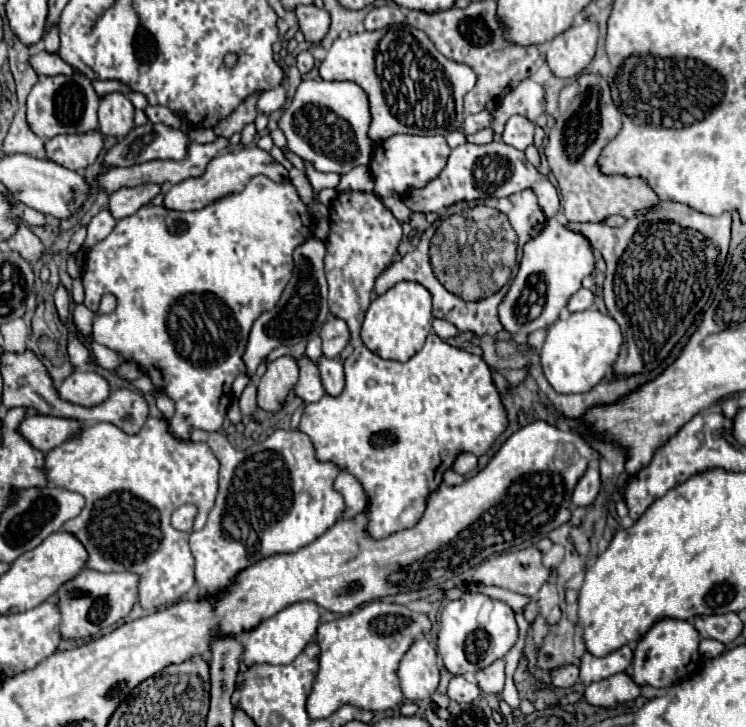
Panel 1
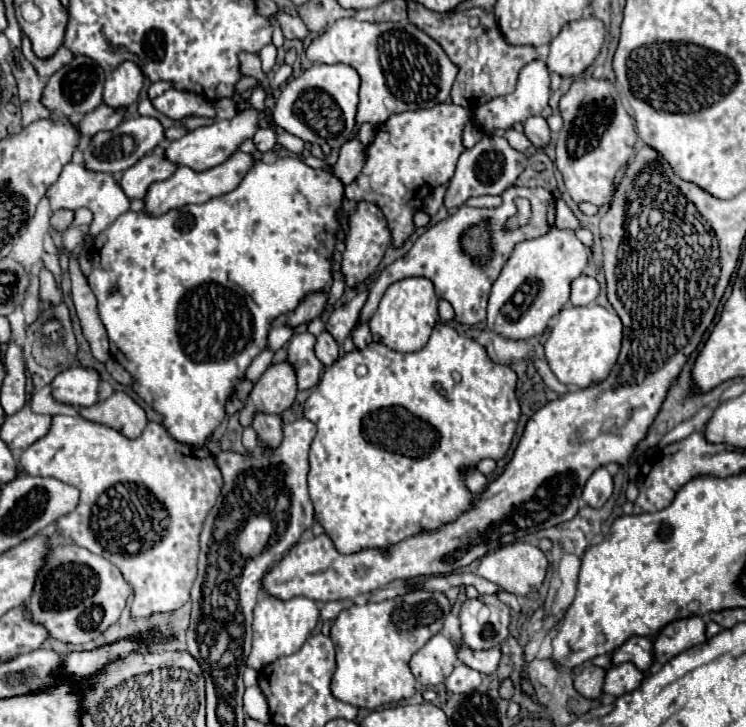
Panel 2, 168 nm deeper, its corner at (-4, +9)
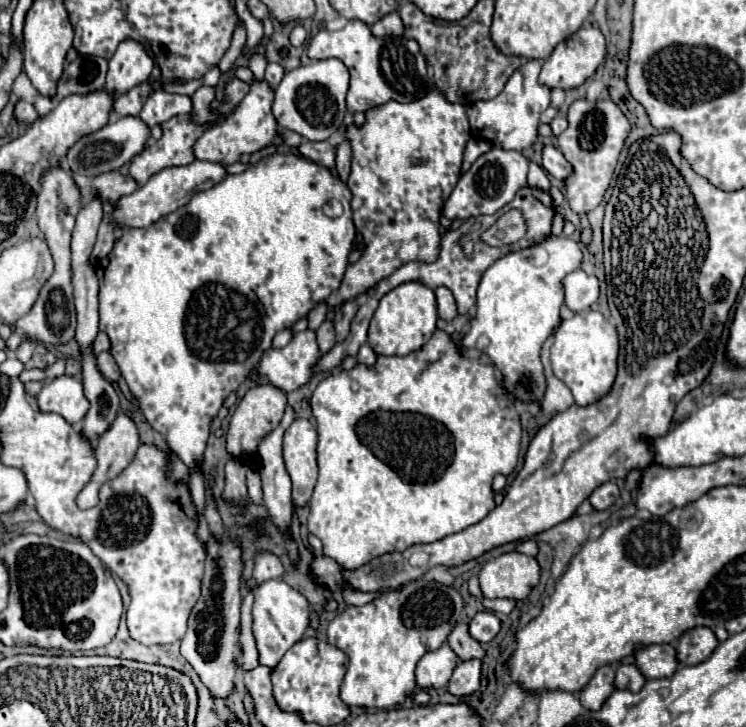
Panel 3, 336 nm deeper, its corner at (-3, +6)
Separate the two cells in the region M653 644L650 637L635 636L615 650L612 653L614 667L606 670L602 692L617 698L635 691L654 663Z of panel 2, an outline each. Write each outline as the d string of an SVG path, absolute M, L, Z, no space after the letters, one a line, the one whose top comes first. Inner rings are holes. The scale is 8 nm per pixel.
M631 637L612 653L612 662L614 665L631 662L637 670L647 673L655 660L653 644L654 640L650 637Z
M631 662L614 665L611 669L606 670L602 692L617 698L617 696L635 691L641 685L644 677L644 673L637 670L637 666Z

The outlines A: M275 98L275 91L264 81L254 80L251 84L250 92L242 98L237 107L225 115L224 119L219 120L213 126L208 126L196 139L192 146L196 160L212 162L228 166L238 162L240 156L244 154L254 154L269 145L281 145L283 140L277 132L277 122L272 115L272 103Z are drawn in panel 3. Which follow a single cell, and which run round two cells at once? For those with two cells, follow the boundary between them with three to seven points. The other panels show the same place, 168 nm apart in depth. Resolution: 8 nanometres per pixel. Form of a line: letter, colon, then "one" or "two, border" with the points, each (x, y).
A: one

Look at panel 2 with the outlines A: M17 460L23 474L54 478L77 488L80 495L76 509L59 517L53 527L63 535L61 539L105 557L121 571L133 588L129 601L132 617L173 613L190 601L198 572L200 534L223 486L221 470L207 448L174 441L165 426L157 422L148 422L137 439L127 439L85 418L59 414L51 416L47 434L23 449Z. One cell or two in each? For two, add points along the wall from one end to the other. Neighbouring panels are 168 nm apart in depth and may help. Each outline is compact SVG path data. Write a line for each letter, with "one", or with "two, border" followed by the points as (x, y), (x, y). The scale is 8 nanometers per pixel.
A: one

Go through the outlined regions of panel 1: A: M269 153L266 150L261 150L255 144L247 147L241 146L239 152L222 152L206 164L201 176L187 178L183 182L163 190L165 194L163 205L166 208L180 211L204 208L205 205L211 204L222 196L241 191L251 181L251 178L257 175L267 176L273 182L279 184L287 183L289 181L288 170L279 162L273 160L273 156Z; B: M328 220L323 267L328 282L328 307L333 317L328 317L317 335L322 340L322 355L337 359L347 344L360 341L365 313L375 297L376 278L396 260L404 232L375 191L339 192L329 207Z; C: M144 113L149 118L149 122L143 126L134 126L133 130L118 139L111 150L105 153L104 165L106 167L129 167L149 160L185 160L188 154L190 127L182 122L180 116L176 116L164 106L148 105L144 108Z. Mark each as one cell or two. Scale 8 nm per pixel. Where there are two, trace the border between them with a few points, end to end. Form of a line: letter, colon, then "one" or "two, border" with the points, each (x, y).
A: one
B: two, border (333, 317), (340, 318), (346, 324), (351, 341)
C: two, border (149, 121), (162, 121), (188, 131)

